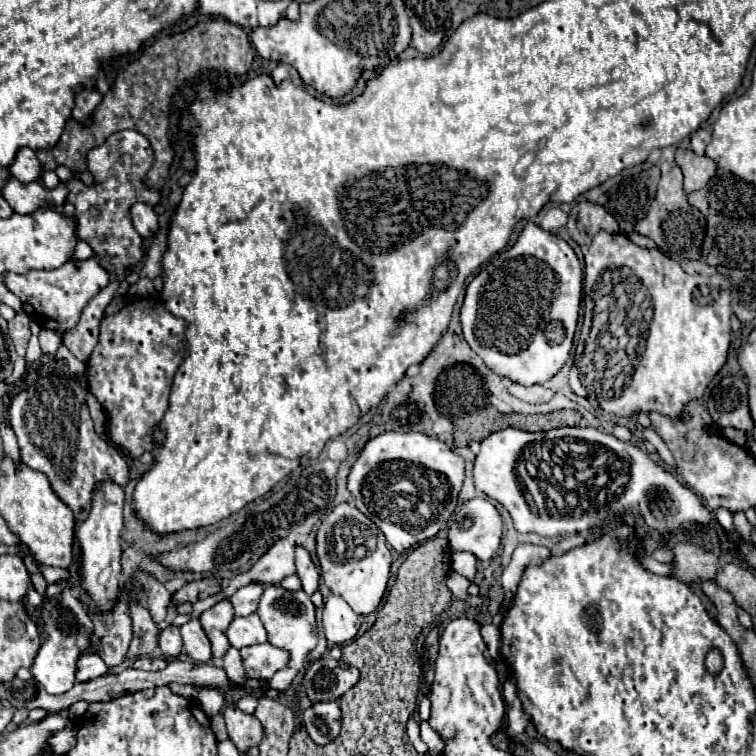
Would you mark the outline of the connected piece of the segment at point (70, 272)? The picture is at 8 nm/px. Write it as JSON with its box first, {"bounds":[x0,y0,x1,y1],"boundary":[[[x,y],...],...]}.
{"bounds":[4,259,110,333],"boundary":[[[70,259],[58,269],[50,271],[32,269],[28,271],[28,275],[8,273],[4,279],[8,289],[20,297],[22,307],[32,317],[32,321],[36,321],[44,329],[62,331],[62,333],[78,325],[80,315],[88,305],[88,301],[110,283],[108,271],[96,259],[86,259],[86,261]]]}

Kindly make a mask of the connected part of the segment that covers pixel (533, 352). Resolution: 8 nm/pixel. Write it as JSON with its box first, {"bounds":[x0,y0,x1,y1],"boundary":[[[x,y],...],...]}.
{"bounds":[460,221,582,385],"boundary":[[[528,221],[522,229],[522,233],[518,235],[516,243],[498,253],[466,287],[466,297],[464,297],[464,303],[460,307],[460,317],[462,317],[462,329],[464,329],[464,337],[468,341],[468,345],[472,347],[472,351],[476,355],[482,357],[482,361],[486,363],[486,367],[490,371],[494,371],[496,375],[502,375],[502,377],[508,377],[512,379],[514,383],[520,383],[520,385],[542,385],[546,383],[550,377],[554,377],[562,367],[564,363],[568,361],[568,355],[570,355],[570,349],[572,349],[572,339],[574,339],[574,333],[576,333],[576,323],[578,323],[578,311],[580,311],[580,299],[582,299],[582,267],[580,267],[580,261],[574,253],[574,249],[558,235],[550,233],[550,231],[544,231],[540,229],[536,223]]]}

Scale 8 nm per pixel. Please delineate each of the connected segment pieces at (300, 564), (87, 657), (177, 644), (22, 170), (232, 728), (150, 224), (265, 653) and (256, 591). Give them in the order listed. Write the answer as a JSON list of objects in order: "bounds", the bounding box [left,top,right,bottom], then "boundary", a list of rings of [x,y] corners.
[{"bounds":[296,545,318,595],"boundary":[[[296,545],[296,573],[302,581],[302,589],[312,595],[316,589],[318,589],[318,571],[316,571],[316,565],[308,553],[308,549],[304,549],[302,545]]]},{"bounds":[76,653,108,681],"boundary":[[[84,653],[78,659],[76,681],[90,681],[90,679],[96,679],[104,673],[108,673],[108,667],[106,667],[106,663],[102,661],[102,657],[98,653]]]},{"bounds":[158,625,182,657],"boundary":[[[174,625],[168,627],[160,627],[158,633],[158,645],[162,649],[164,655],[168,657],[176,657],[182,653],[182,637],[180,637],[180,629]]]},{"bounds":[10,147,42,183],"boundary":[[[28,147],[20,149],[14,163],[10,165],[10,173],[14,179],[18,179],[20,183],[32,183],[32,181],[38,181],[40,173],[42,173],[42,167],[36,159],[36,153]]]},{"bounds":[224,705,264,753],"boundary":[[[230,705],[224,711],[224,719],[226,719],[230,741],[238,747],[240,753],[246,753],[250,747],[260,745],[260,741],[264,739],[262,725],[254,715],[246,715],[234,705]]]},{"bounds":[130,203,158,239],"boundary":[[[134,203],[132,209],[130,209],[130,215],[132,215],[132,223],[136,227],[136,231],[148,239],[148,237],[154,237],[154,233],[158,231],[158,217],[154,213],[154,209],[146,203]]]},{"bounds":[240,643,288,679],"boundary":[[[270,643],[242,647],[240,655],[246,675],[256,679],[272,679],[272,675],[278,669],[284,669],[288,663],[288,653],[284,649],[272,647]]]},{"bounds":[230,583,262,615],"boundary":[[[250,583],[246,587],[240,587],[232,597],[230,603],[234,605],[234,613],[236,615],[250,615],[258,609],[258,601],[262,595],[262,585],[258,583]]]}]

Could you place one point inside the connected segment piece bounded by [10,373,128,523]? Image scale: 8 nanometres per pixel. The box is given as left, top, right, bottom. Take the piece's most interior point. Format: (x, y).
(67, 450)

